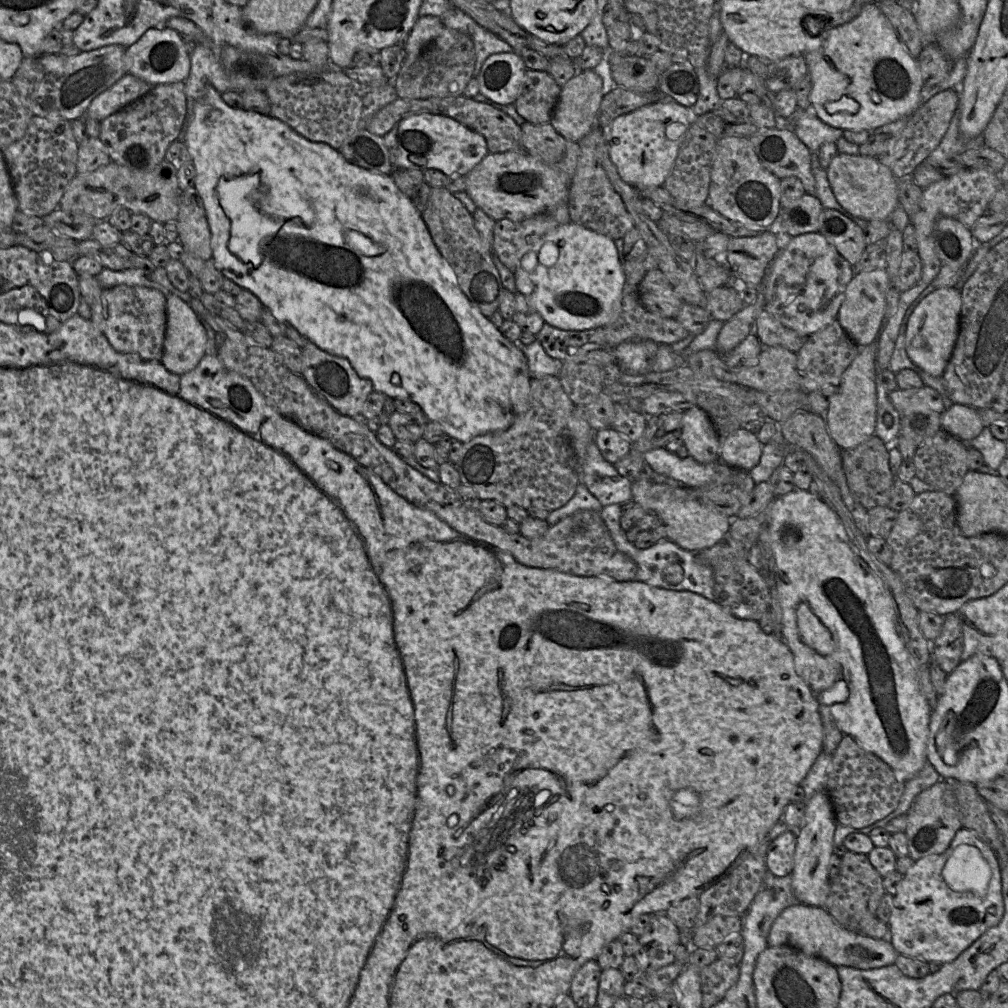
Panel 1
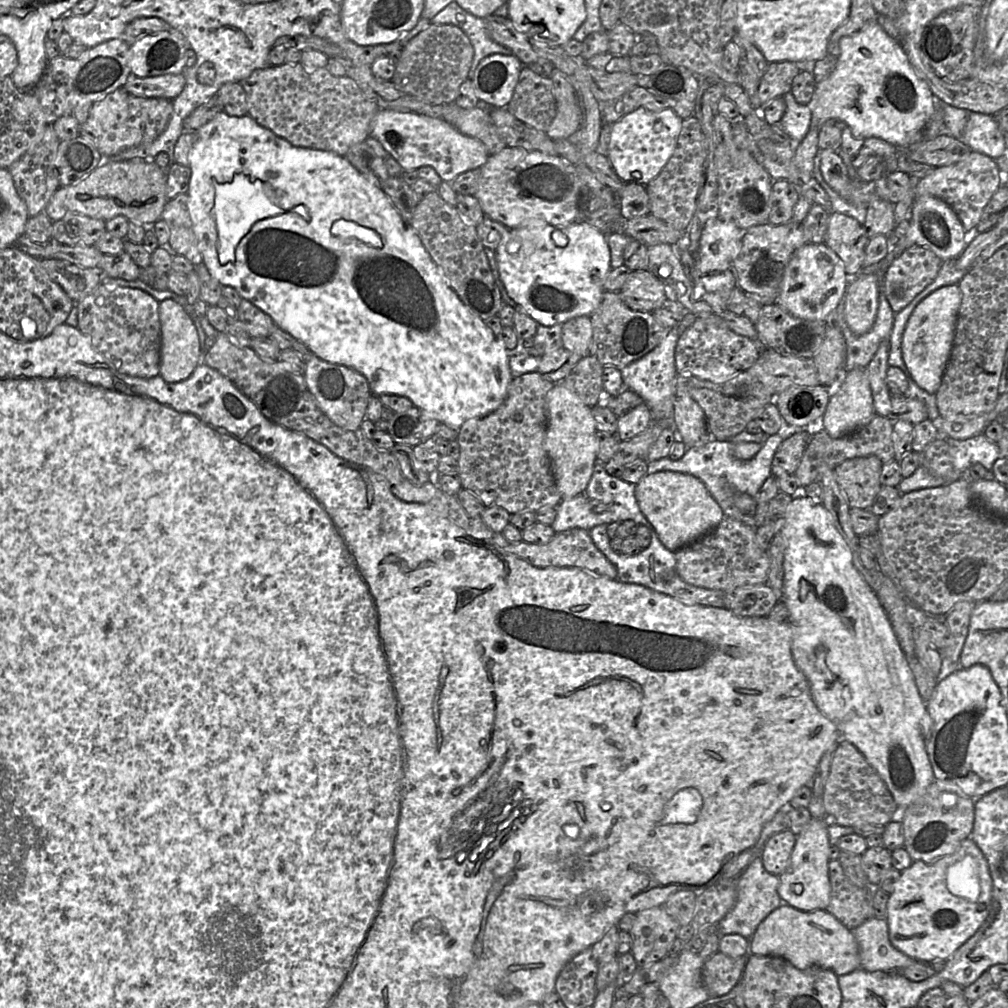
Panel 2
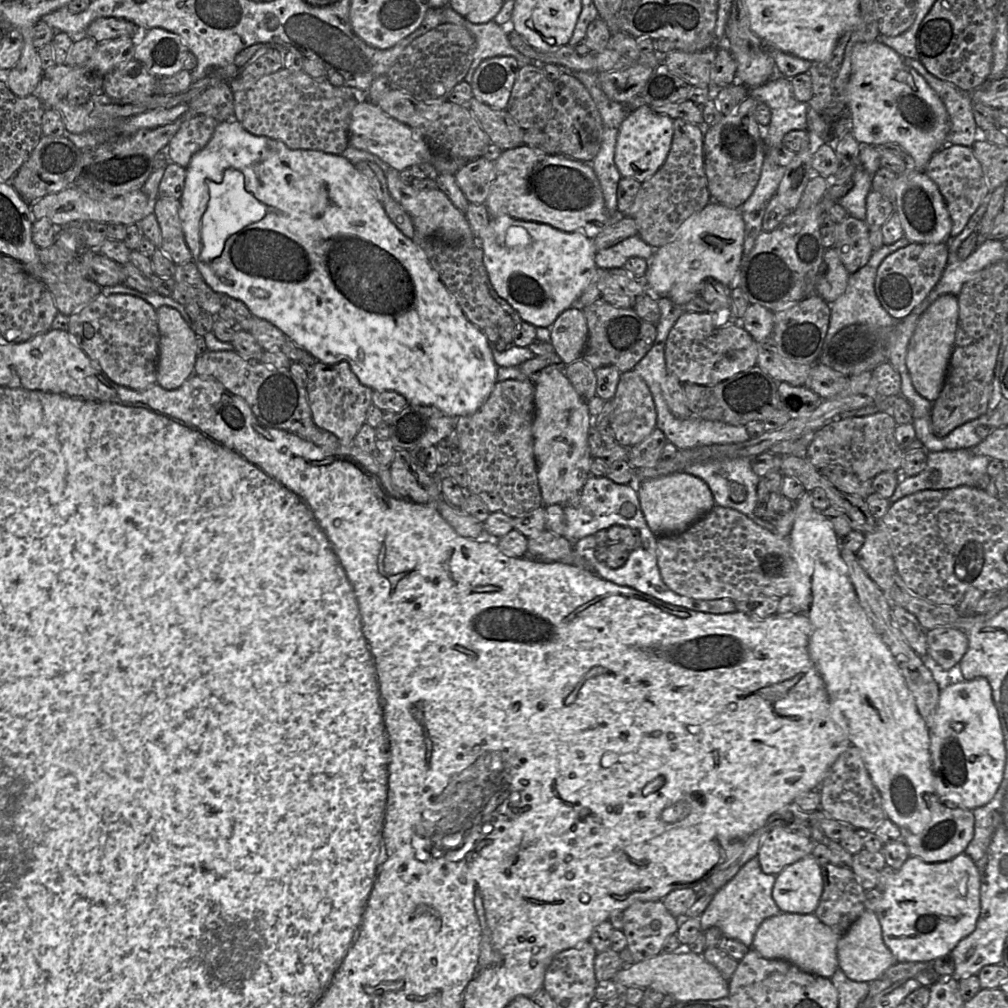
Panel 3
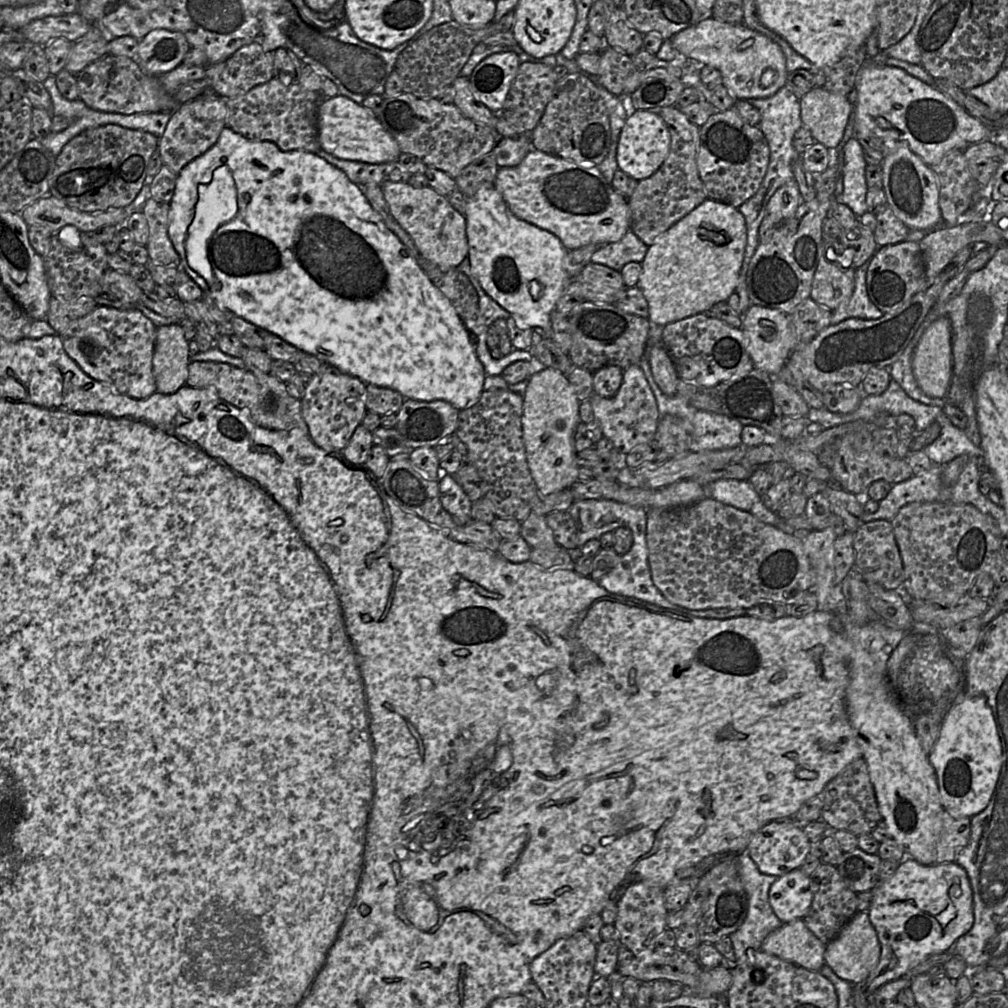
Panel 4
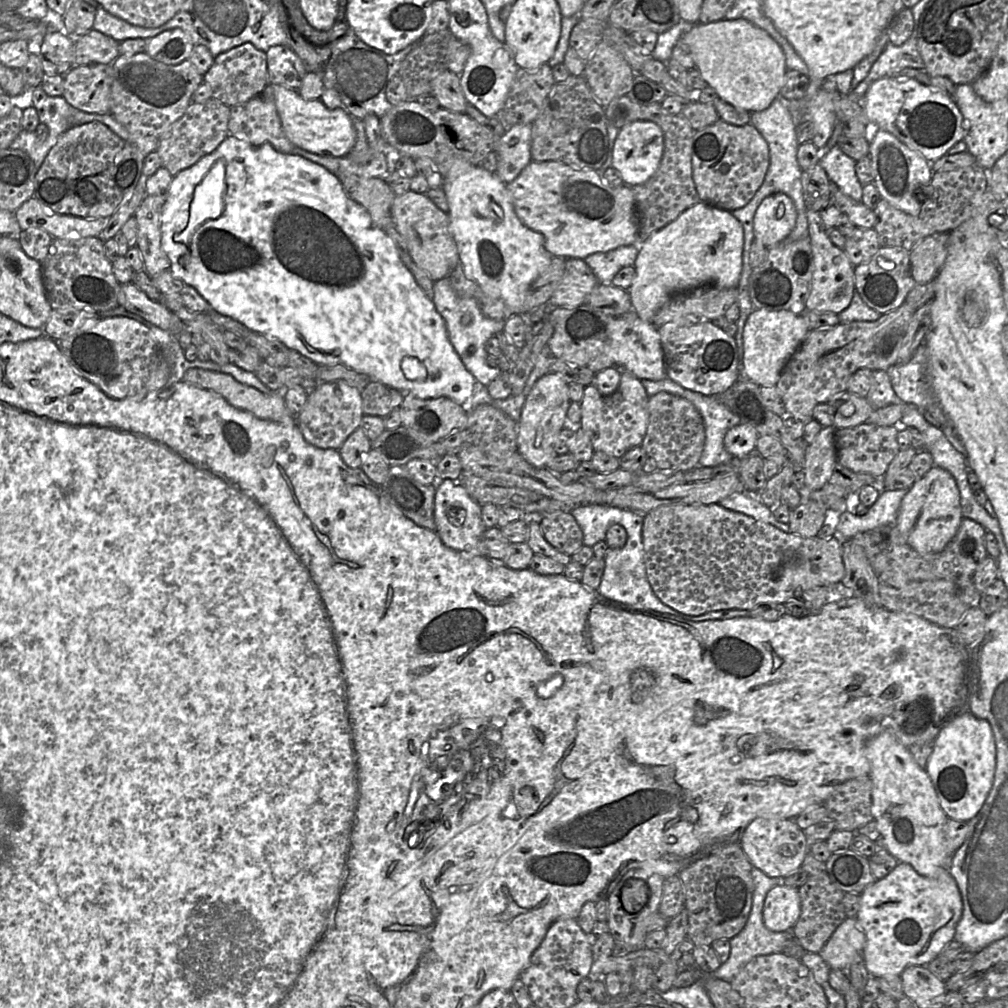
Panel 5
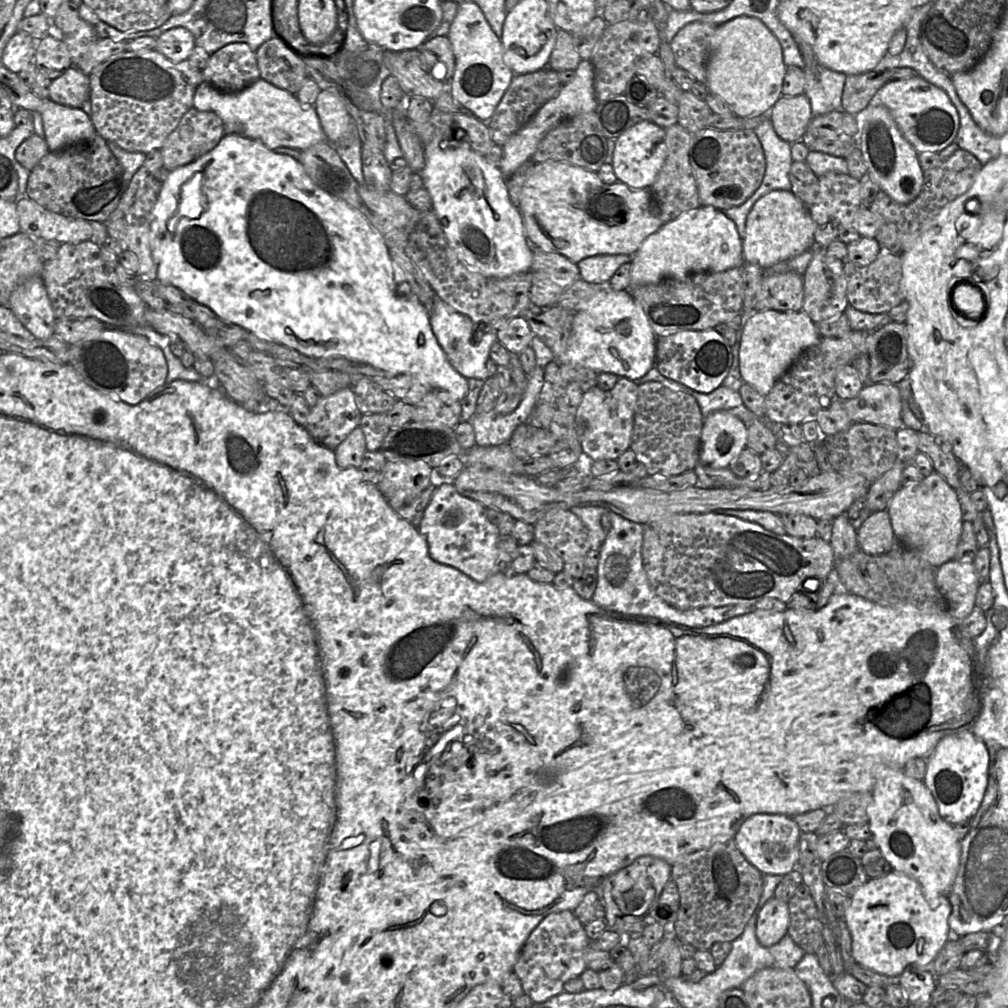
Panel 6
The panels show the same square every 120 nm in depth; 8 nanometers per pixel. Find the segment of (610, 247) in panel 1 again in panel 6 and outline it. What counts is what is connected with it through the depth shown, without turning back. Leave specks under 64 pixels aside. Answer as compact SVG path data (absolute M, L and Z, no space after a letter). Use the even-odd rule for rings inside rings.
M469 142L441 149L435 144L424 146L425 166L419 173L423 187L432 199L432 212L437 217L443 234L458 258L472 271L490 278L506 278L530 270L533 248L526 237L523 218L509 198L506 179L500 169L490 165L485 157L474 151Z

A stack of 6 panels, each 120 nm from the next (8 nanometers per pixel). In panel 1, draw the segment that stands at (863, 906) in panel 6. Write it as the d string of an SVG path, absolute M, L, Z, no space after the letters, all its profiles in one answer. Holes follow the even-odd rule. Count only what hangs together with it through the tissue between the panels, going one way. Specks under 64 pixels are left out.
M961 828L944 852L915 861L903 875L893 896L893 909L887 923L890 942L902 955L928 963L948 963L956 959L988 929L996 926L1001 921L1003 913L1004 902L998 859L974 831Z

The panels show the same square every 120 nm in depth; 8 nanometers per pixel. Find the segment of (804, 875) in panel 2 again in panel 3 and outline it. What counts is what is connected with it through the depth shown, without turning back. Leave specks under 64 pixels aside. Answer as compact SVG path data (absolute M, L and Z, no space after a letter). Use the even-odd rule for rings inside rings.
M809 854L776 876L772 897L782 913L813 914L823 892L821 867Z

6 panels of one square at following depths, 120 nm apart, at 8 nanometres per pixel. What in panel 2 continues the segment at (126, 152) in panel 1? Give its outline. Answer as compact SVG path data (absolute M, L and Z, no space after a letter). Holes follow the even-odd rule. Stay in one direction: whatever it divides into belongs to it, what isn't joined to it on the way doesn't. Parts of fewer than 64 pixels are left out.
M120 87L92 104L87 121L80 125L79 136L89 139L106 159L123 150L154 141L166 129L172 112L172 100L140 98Z

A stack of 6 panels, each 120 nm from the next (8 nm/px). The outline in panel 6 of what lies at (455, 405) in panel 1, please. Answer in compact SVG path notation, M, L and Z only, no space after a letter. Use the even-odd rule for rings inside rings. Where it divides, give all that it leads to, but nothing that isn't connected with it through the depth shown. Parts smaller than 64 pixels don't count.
M225 135L209 153L194 162L166 173L157 203L151 213L150 246L157 265L157 282L173 285L194 301L207 306L224 322L236 324L256 336L287 346L314 358L345 357L370 364L383 371L410 374L462 401L468 392L467 378L448 361L431 328L428 313L418 302L410 285L394 265L383 237L365 215L344 200L317 187L293 157L276 153L263 143L241 135Z

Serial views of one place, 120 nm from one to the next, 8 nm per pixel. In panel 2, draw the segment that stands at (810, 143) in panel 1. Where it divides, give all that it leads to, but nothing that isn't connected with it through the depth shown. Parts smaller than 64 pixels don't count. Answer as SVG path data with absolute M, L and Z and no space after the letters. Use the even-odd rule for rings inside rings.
M791 92L783 95L786 110L779 122L780 128L797 143L807 135L811 124L811 110L807 105L801 105L794 99Z

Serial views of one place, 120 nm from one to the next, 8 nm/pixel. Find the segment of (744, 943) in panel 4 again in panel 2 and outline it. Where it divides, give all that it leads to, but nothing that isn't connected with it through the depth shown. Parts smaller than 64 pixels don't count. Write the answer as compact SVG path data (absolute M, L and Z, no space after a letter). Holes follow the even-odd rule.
M757 857L737 878L737 900L732 910L717 923L717 933L721 936L739 934L751 939L759 924L776 908L782 905L778 894L779 877L767 872L762 859Z

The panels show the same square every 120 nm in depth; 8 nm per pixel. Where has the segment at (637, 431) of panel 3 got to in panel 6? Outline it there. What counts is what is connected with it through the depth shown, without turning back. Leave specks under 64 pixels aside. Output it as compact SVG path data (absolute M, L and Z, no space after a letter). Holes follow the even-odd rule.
M620 377L608 391L595 386L583 394L577 407L575 422L582 450L593 461L616 460L630 448L637 397L638 384L626 377Z

